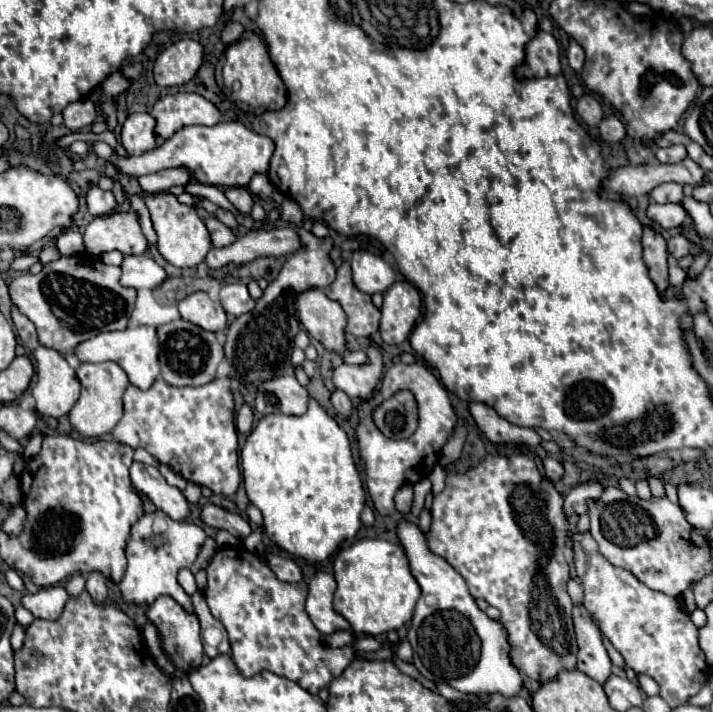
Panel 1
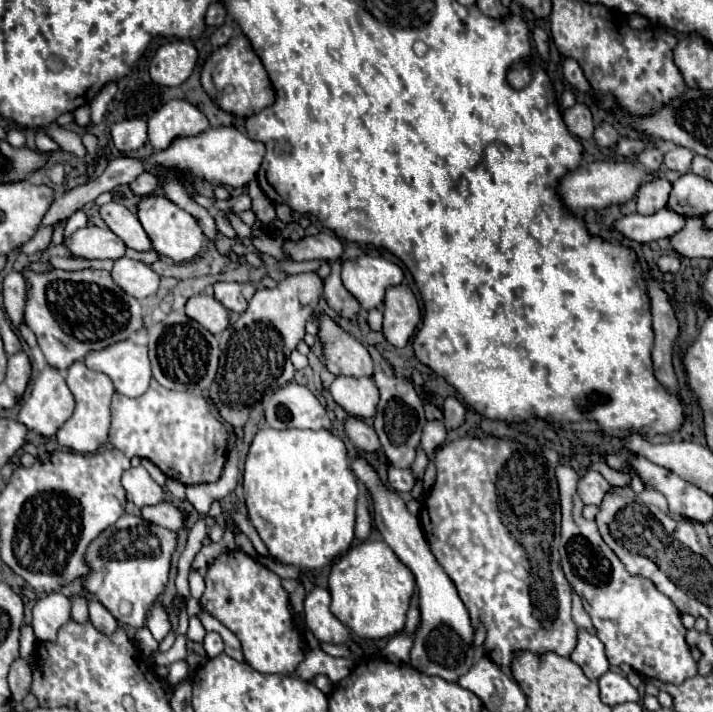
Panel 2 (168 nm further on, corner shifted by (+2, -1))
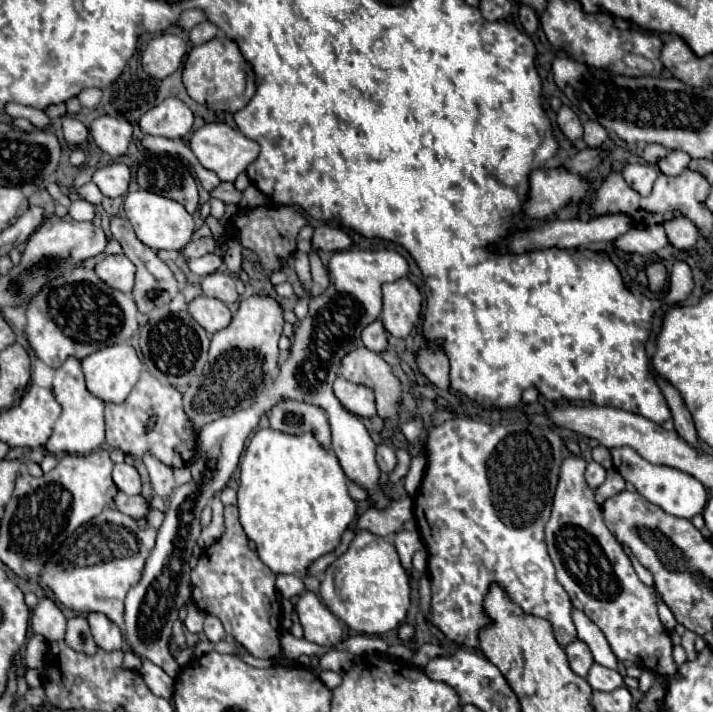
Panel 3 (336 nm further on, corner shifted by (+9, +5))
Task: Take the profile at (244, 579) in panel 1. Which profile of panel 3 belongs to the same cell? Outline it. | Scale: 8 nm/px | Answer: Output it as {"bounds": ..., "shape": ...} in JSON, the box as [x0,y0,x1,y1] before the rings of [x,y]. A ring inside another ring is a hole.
{"bounds":[192,507,280,659],"shape":[[[236,507],[224,509],[224,521],[224,535],[202,551],[200,561],[192,571],[192,599],[204,613],[218,617],[226,633],[250,655],[262,659],[280,657],[280,601],[274,589],[276,573],[272,573],[248,547]]]}

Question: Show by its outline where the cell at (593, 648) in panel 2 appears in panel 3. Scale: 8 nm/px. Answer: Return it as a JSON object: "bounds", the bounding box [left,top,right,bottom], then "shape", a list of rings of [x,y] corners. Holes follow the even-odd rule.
{"bounds":[564,639,594,677],"shape":[[[576,639],[576,641],[572,641],[570,645],[566,645],[564,651],[566,651],[566,655],[568,655],[568,661],[570,661],[572,671],[574,671],[576,675],[580,675],[580,677],[586,677],[588,671],[590,671],[590,667],[594,665],[590,647],[588,647],[584,641]]]}

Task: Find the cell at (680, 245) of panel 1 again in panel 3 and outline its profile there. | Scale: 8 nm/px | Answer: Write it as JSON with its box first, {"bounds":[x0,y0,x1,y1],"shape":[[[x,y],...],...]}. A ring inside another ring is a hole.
{"bounds":[646,261,668,291],"shape":[[[662,261],[650,263],[650,265],[646,267],[646,273],[648,273],[648,281],[650,281],[648,287],[650,287],[652,291],[660,291],[660,289],[664,287],[666,279],[668,279],[668,271],[666,271],[664,263],[662,263]]]}

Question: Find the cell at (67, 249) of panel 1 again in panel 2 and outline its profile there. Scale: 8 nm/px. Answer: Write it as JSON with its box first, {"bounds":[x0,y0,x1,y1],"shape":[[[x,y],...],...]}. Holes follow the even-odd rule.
{"bounds":[65,211,87,235],"shape":[[[75,211],[71,217],[69,217],[69,221],[67,221],[67,227],[65,227],[65,235],[71,235],[73,231],[77,231],[77,229],[81,229],[81,227],[85,227],[87,225],[87,215],[83,213],[83,211]]]}

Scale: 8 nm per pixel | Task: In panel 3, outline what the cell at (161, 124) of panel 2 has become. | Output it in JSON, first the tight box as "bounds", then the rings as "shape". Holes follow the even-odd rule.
{"bounds":[138,97,194,139],"shape":[[[178,97],[164,99],[160,105],[146,111],[138,121],[144,135],[168,139],[186,137],[192,129],[192,123],[194,123],[192,111]]]}

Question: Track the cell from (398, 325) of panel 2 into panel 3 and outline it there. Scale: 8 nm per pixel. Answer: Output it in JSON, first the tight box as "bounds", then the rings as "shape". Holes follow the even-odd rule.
{"bounds":[380,277,422,337],"shape":[[[404,277],[394,283],[384,283],[382,293],[384,307],[380,319],[384,329],[394,337],[406,337],[420,317],[422,297],[418,287]]]}

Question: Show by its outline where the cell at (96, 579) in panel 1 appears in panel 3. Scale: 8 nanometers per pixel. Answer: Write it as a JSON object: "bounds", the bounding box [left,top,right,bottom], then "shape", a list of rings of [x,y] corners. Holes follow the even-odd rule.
{"bounds":[86,613,122,651],"shape":[[[88,613],[86,615],[90,631],[94,635],[94,641],[98,647],[106,651],[114,651],[122,647],[122,633],[116,623],[112,623],[106,615],[102,613]]]}

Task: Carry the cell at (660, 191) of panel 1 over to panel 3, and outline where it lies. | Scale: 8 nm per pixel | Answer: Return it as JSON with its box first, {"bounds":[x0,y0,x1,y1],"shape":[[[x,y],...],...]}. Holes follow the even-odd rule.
{"bounds":[624,163,660,195],"shape":[[[634,163],[634,165],[626,165],[624,171],[624,181],[640,195],[650,195],[652,193],[652,185],[658,179],[660,171],[654,165],[642,165],[642,163]]]}

